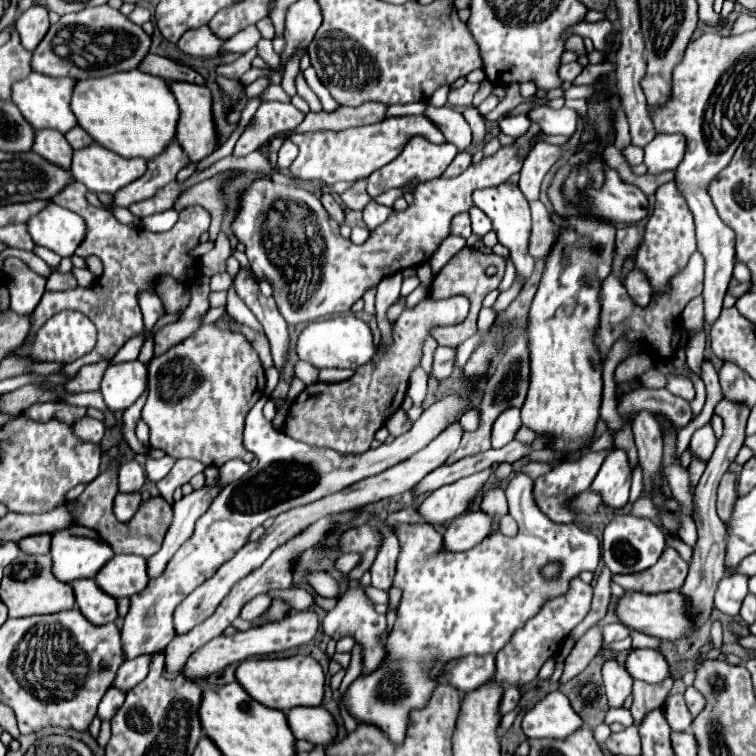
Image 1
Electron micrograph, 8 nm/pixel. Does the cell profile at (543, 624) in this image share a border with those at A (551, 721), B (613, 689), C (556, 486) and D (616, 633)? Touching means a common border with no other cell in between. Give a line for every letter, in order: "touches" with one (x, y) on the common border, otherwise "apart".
A: apart
B: apart
C: apart
D: apart

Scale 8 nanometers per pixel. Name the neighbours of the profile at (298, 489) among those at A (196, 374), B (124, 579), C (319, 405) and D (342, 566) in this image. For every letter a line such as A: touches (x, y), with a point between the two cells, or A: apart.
A: touches (243, 429)
B: touches (143, 589)
C: touches (323, 446)
D: apart

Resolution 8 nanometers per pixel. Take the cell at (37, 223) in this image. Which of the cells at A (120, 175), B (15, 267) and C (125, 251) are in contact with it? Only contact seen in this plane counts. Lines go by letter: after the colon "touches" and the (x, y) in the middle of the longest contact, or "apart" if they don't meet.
A: apart
B: apart
C: touches (80, 216)

